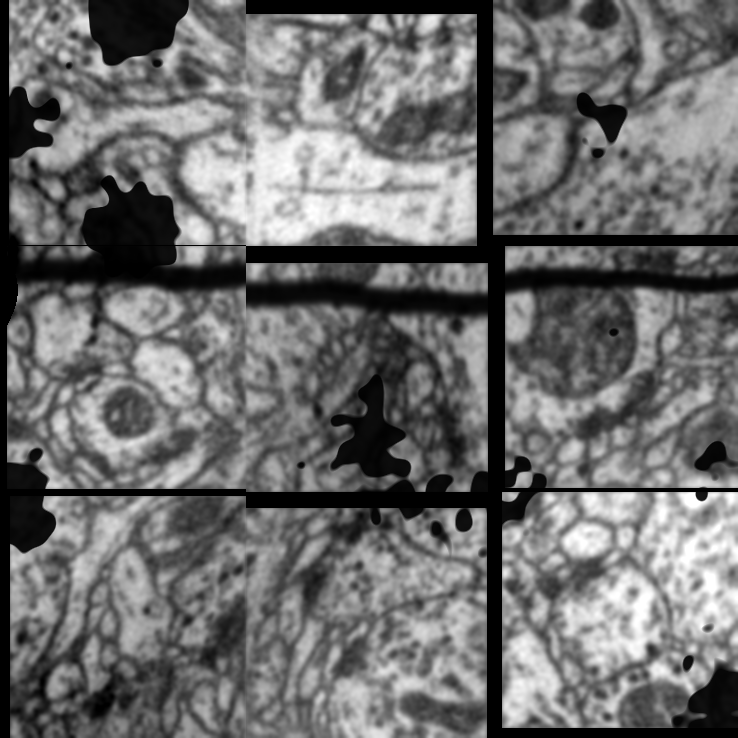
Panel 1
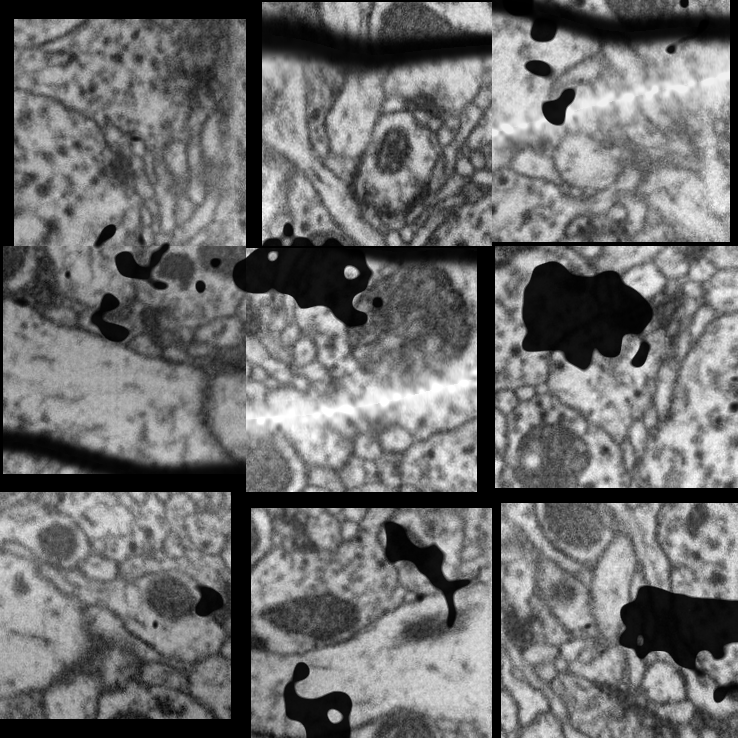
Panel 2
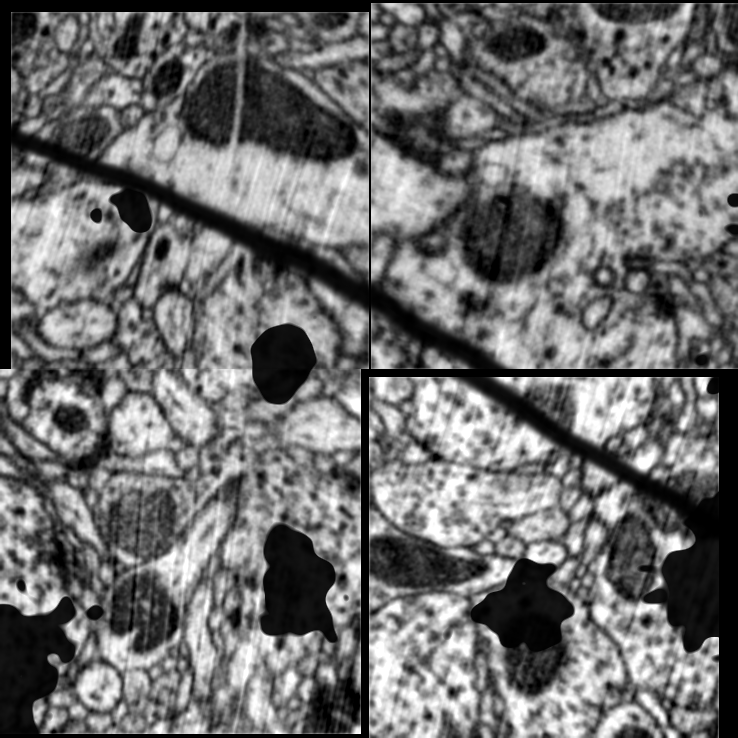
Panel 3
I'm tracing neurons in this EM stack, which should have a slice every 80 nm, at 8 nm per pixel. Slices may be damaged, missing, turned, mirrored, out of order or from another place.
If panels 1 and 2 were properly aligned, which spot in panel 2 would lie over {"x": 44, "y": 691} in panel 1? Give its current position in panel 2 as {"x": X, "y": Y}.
{"x": 688, "y": 693}

